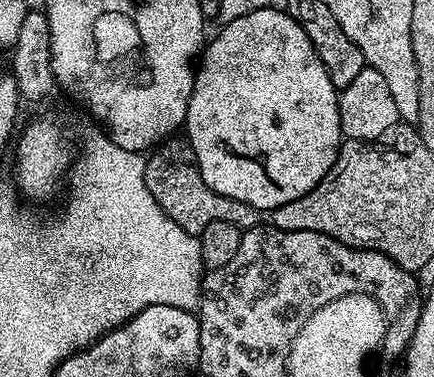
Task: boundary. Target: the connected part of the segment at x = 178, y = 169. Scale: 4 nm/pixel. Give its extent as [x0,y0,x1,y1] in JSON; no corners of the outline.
[145,147,262,235]

